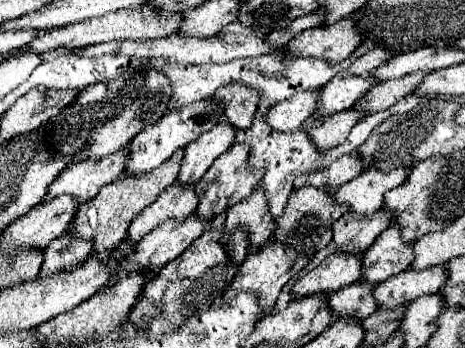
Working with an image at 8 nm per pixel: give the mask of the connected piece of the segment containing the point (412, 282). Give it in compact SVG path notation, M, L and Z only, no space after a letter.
M432 266L424 270L408 268L388 280L380 282L374 290L378 306L386 304L386 308L396 308L398 304L412 302L418 296L434 294L446 286L448 270L446 266Z

